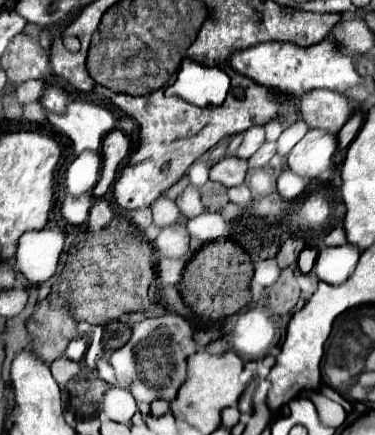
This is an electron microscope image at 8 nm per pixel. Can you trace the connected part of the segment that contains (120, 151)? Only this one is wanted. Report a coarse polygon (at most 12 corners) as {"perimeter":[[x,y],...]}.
{"perimeter":[[113,129],[101,145],[101,171],[93,187],[99,199],[115,181],[131,141]]}

